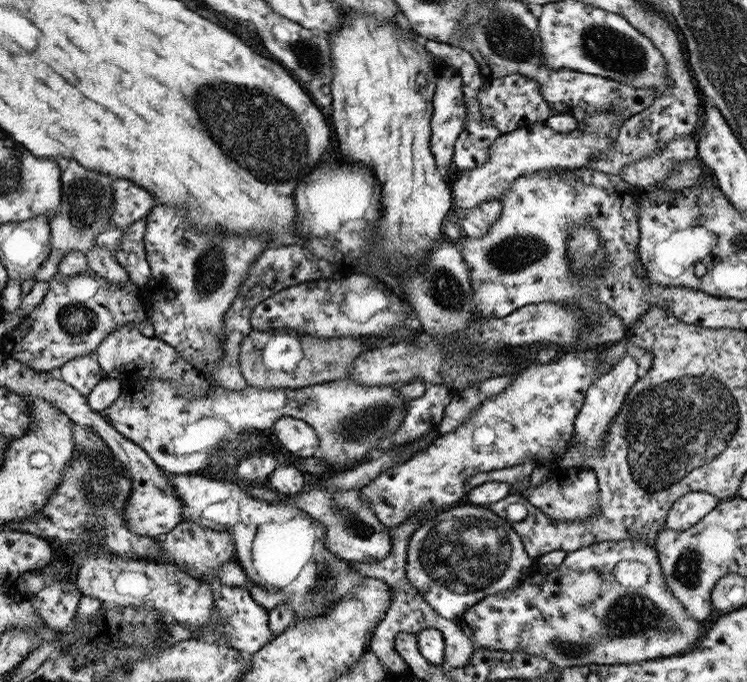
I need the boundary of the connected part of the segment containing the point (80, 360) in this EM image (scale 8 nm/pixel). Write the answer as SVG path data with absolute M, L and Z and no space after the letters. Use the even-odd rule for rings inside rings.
M94 352L76 357L60 367L59 371L61 372L61 380L85 397L94 390L100 381L106 378Z

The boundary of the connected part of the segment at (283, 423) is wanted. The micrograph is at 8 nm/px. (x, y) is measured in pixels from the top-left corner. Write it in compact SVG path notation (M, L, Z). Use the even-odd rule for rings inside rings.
M279 418L269 432L272 432L276 440L293 455L311 457L319 449L316 431L298 418Z

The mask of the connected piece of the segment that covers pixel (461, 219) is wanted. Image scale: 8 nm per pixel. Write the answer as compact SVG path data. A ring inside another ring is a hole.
M488 200L472 210L454 211L451 218L460 226L464 237L478 239L484 237L491 223L500 218L502 209L500 201Z

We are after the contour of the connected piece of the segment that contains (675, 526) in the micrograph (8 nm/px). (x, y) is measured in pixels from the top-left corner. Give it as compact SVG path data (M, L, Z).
M687 492L674 501L668 511L666 526L669 530L682 532L706 516L720 499L707 492Z

